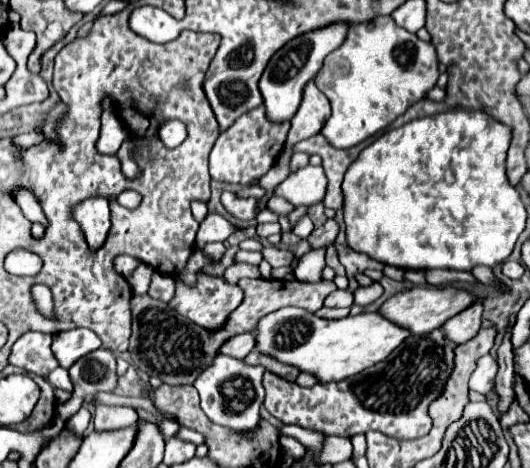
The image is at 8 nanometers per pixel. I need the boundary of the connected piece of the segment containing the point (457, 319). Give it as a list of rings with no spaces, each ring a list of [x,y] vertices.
[[[476,302],[476,304],[468,306],[466,310],[458,312],[456,316],[452,316],[450,320],[446,320],[446,324],[442,326],[444,336],[454,344],[464,344],[470,338],[474,338],[480,330],[482,310],[484,310],[482,302]]]

